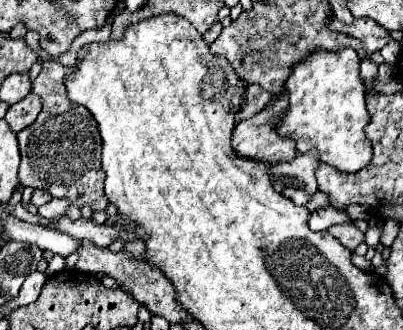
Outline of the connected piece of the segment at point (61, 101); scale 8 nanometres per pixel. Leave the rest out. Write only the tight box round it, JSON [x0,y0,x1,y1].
[18,46,108,212]

